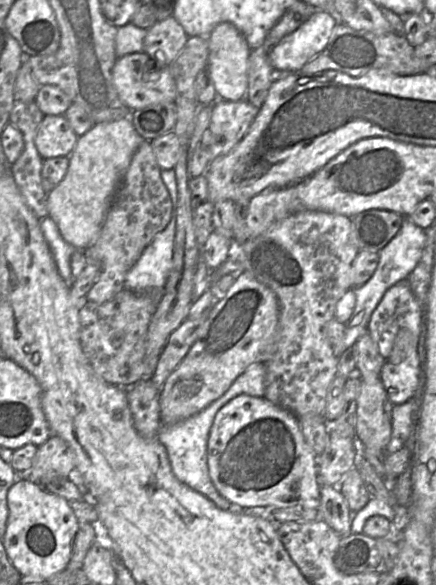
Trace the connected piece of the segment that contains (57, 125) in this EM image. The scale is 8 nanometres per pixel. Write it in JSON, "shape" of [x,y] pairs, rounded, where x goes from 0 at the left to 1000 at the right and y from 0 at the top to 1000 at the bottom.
{"shape":[[[106,197],[80,234],[80,248],[99,272],[158,268],[181,232],[147,197]]]}

